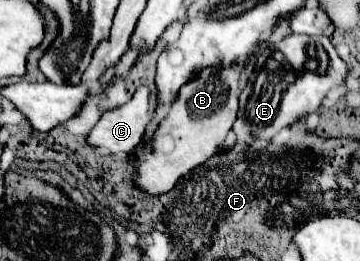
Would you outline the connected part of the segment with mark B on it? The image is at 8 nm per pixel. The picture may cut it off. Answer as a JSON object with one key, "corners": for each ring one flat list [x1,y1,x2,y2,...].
{"corners":[[231,64,229,68,205,68,181,88,153,138,149,138,145,146,137,150,135,184,141,190,151,196,169,192,181,176,207,162,219,150,233,126,233,120,237,118,241,70,243,66,237,64]]}

